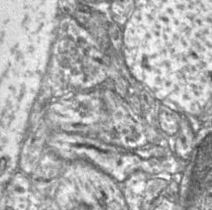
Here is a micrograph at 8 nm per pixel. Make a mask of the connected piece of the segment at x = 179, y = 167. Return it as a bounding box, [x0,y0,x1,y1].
[47,132,186,184]

